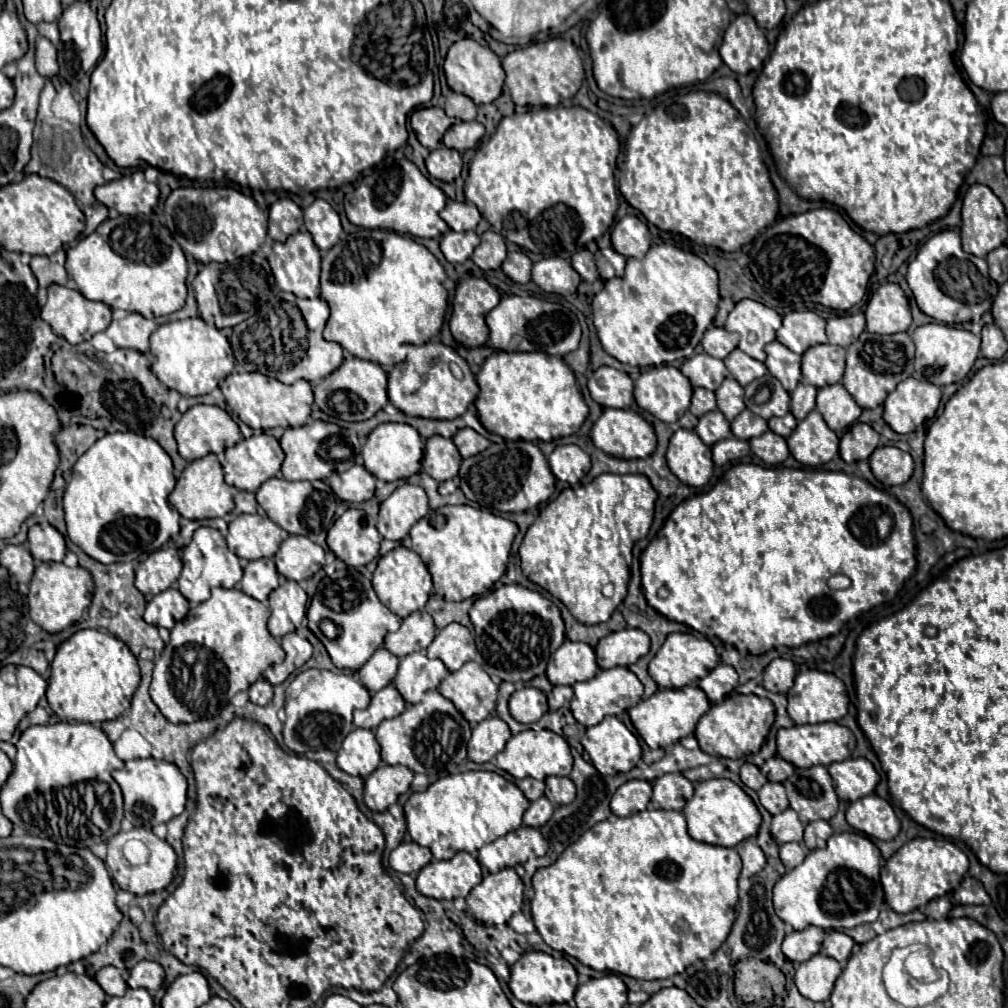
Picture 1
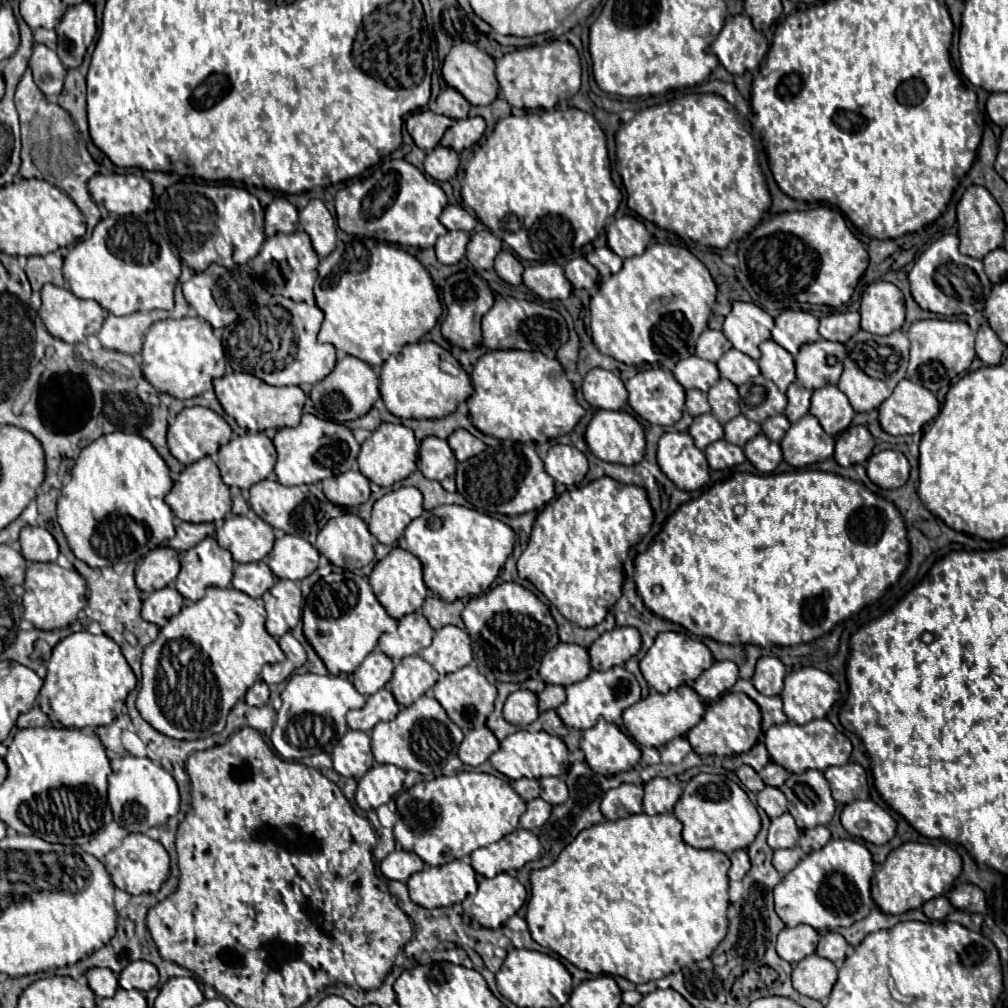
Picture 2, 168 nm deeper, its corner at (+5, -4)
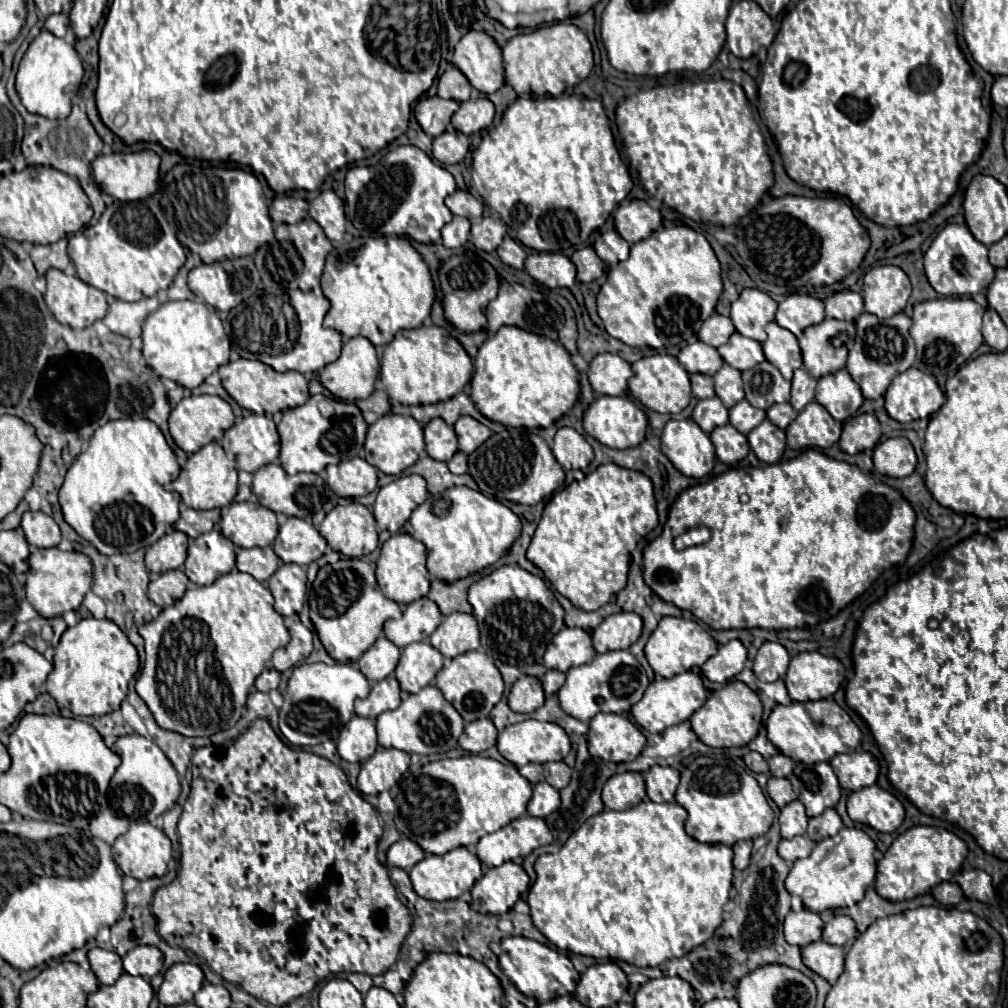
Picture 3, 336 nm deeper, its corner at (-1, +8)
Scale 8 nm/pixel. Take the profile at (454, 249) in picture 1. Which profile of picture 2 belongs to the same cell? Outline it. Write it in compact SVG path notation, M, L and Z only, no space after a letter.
M447 232L435 244L435 254L441 264L457 264L465 256L465 246L469 242L467 232Z

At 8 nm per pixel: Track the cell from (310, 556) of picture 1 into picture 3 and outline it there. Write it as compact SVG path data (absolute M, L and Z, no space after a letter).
M289 518L279 528L279 534L273 542L273 550L283 562L293 562L299 566L307 566L323 556L325 546L325 538L303 518Z

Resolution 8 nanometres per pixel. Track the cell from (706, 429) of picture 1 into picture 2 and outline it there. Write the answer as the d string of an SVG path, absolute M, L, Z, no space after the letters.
M701 414L693 418L693 424L689 426L689 434L695 440L695 446L699 450L705 450L711 442L717 442L723 438L723 426L717 422L713 414Z

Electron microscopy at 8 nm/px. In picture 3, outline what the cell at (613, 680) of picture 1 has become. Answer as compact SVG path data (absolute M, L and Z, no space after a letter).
M613 650L605 654L597 654L589 664L575 666L567 672L567 680L557 692L559 706L565 714L589 722L597 712L613 712L613 714L629 714L631 706L641 700L647 690L647 674L637 658L629 650Z

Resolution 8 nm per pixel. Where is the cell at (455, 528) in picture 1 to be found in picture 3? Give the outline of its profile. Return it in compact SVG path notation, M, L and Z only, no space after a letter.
M455 486L441 494L427 498L423 504L419 504L413 510L409 522L413 526L413 538L427 546L429 574L443 582L455 582L463 576L469 576L473 572L479 572L479 570L491 566L511 548L515 538L521 534L521 520L517 518L517 514L513 514L505 504L501 504L493 498L487 498L479 490L471 490L467 486Z

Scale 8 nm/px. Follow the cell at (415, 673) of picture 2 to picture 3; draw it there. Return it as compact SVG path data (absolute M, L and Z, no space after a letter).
M415 642L401 652L401 660L395 668L395 674L401 684L401 690L415 694L433 682L441 666L443 654L439 650L435 650L429 642Z

